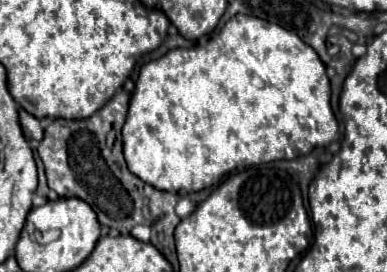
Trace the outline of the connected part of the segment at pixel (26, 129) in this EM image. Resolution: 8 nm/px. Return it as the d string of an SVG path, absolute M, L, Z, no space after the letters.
M19 109L19 117L21 117L21 127L23 127L23 133L33 139L33 141L41 141L43 137L43 129L39 125L39 119L35 119L33 115L29 115L25 109Z

